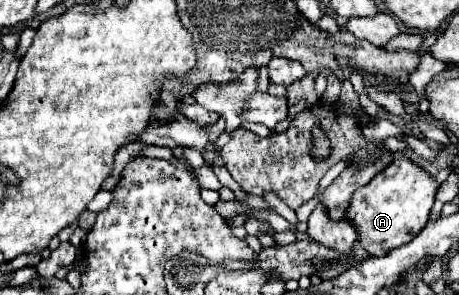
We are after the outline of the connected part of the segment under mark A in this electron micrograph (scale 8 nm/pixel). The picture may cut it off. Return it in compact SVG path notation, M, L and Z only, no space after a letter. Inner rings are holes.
M397 154L395 160L383 168L371 182L359 188L349 202L345 220L357 230L357 240L369 256L383 256L393 248L399 248L415 238L429 222L429 214L435 202L435 178L429 176L421 166Z

